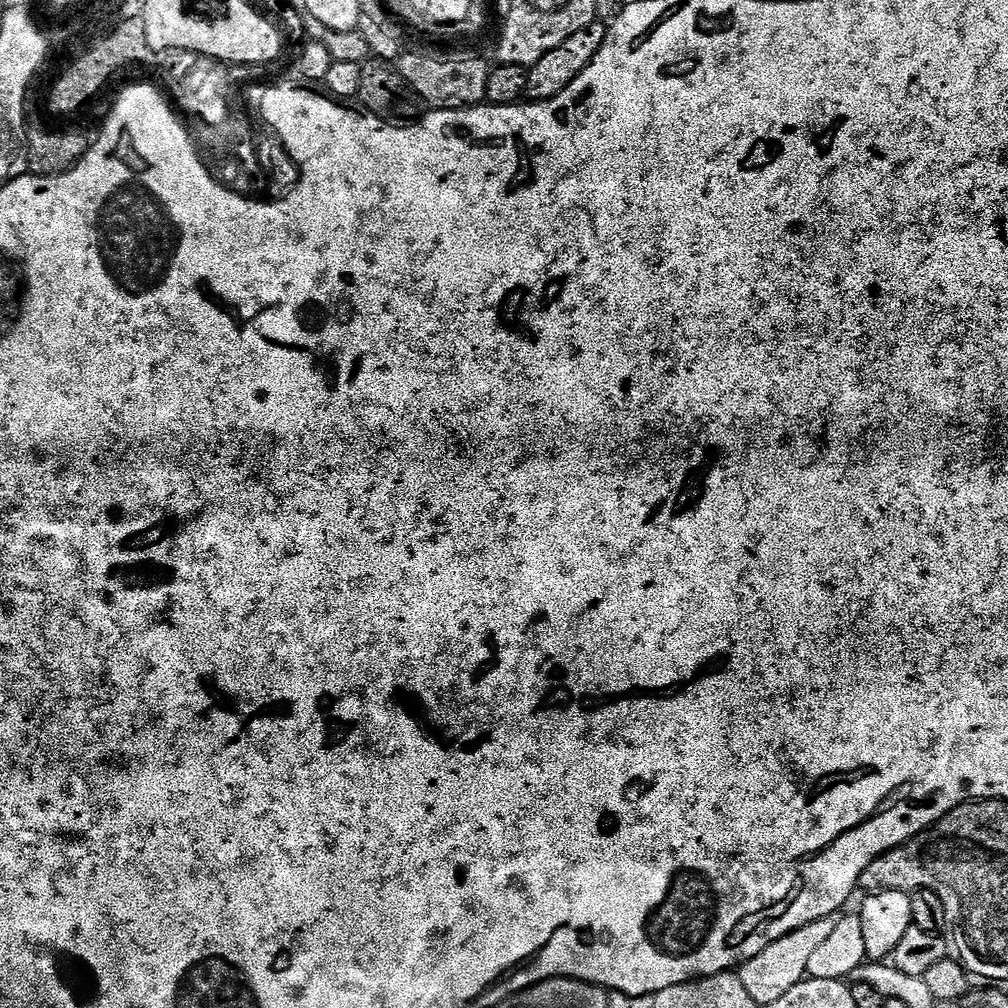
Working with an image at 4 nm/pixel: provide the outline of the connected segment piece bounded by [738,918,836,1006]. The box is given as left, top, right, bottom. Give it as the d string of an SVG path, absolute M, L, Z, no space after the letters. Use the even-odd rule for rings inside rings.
M829 918L826 920L815 920L782 938L778 942L770 942L762 954L754 954L754 958L744 961L738 969L738 975L742 986L746 986L746 994L754 998L757 1006L766 1006L770 1002L778 1002L786 990L798 986L801 980L808 976L810 958L818 951L818 946L826 943L826 938L830 938L830 933L834 931L836 920Z

